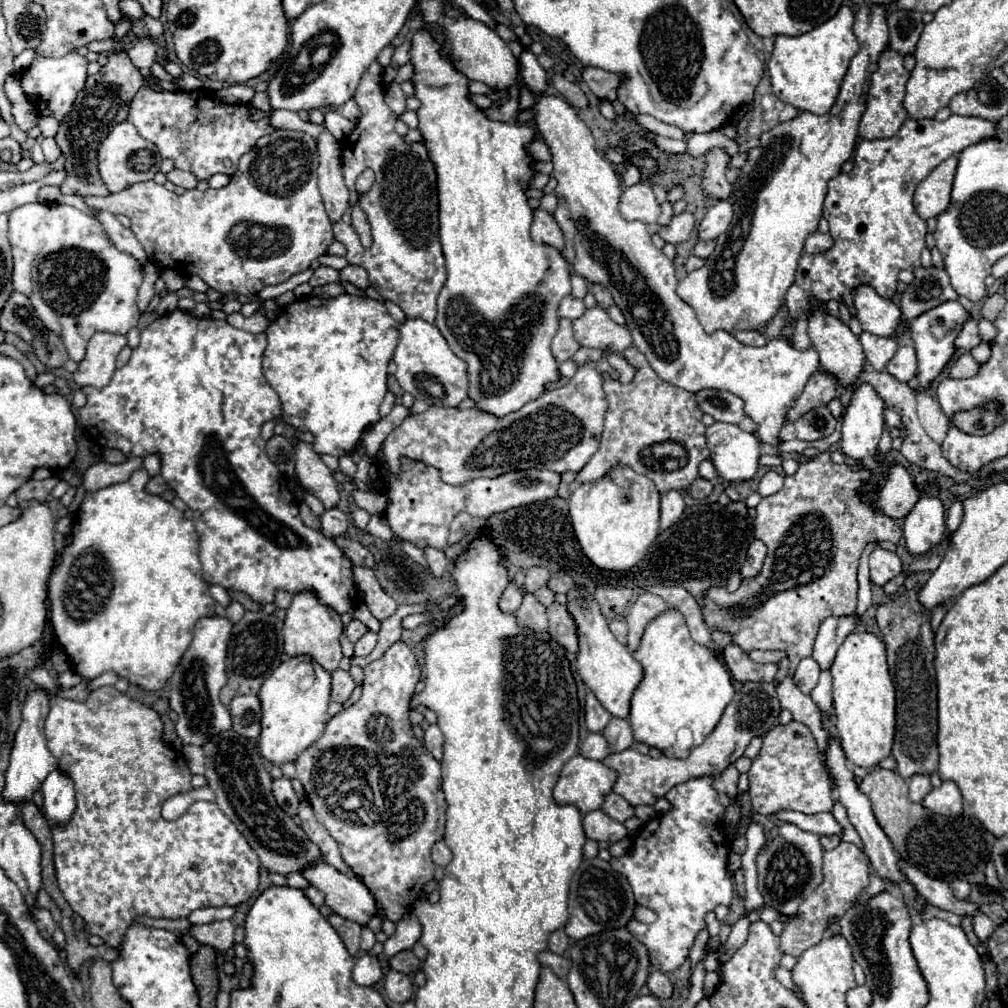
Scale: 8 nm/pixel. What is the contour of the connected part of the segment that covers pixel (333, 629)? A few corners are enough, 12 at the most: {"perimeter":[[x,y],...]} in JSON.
{"perimeter":[[313,590],[293,594],[285,652],[337,670],[341,614]]}

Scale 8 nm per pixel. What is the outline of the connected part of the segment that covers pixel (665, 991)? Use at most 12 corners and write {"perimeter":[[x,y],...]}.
{"perimeter":[[651,972],[649,990],[657,998],[671,998],[673,984],[667,974]]}

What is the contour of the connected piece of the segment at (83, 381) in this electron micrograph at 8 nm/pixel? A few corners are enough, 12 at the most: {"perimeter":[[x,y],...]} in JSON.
{"perimeter":[[97,332],[73,374],[79,386],[107,386],[123,334]]}

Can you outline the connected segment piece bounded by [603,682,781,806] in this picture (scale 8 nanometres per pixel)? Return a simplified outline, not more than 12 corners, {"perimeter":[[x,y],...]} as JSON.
{"perimeter":[[747,682],[687,758],[635,748],[603,762],[613,792],[653,806],[687,780],[721,776],[781,706],[773,682]]}

